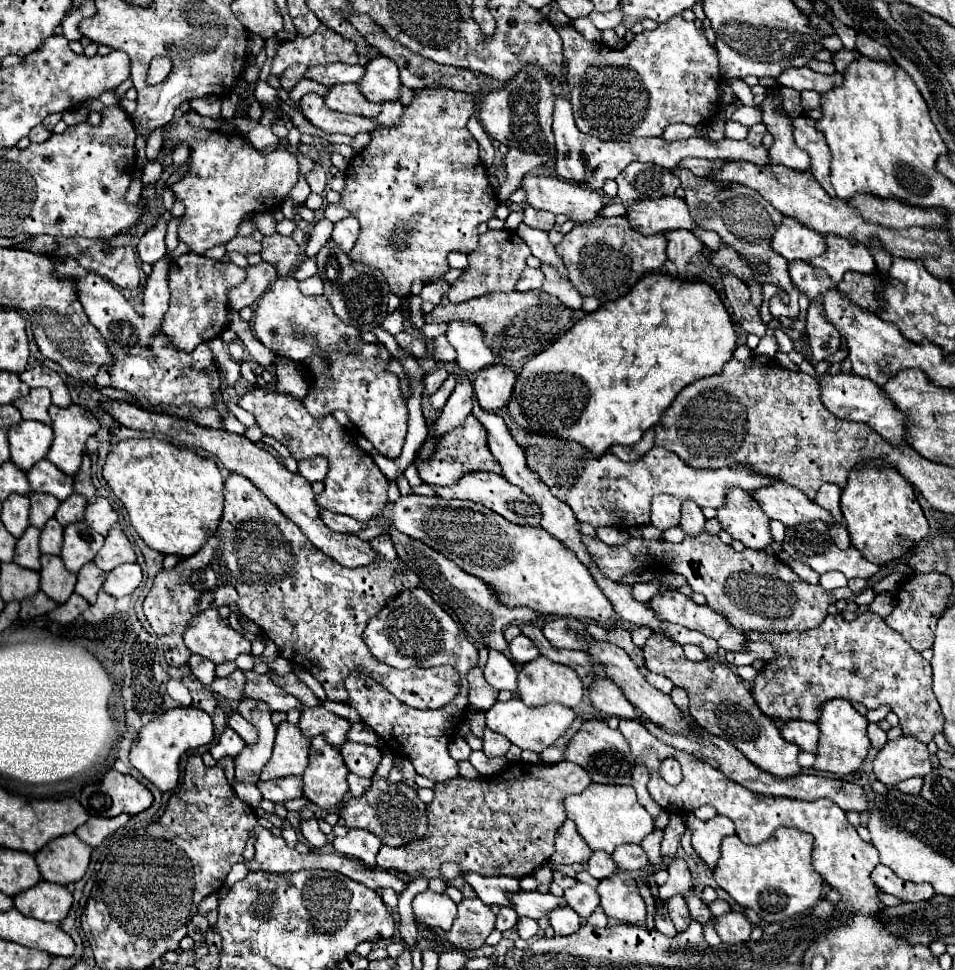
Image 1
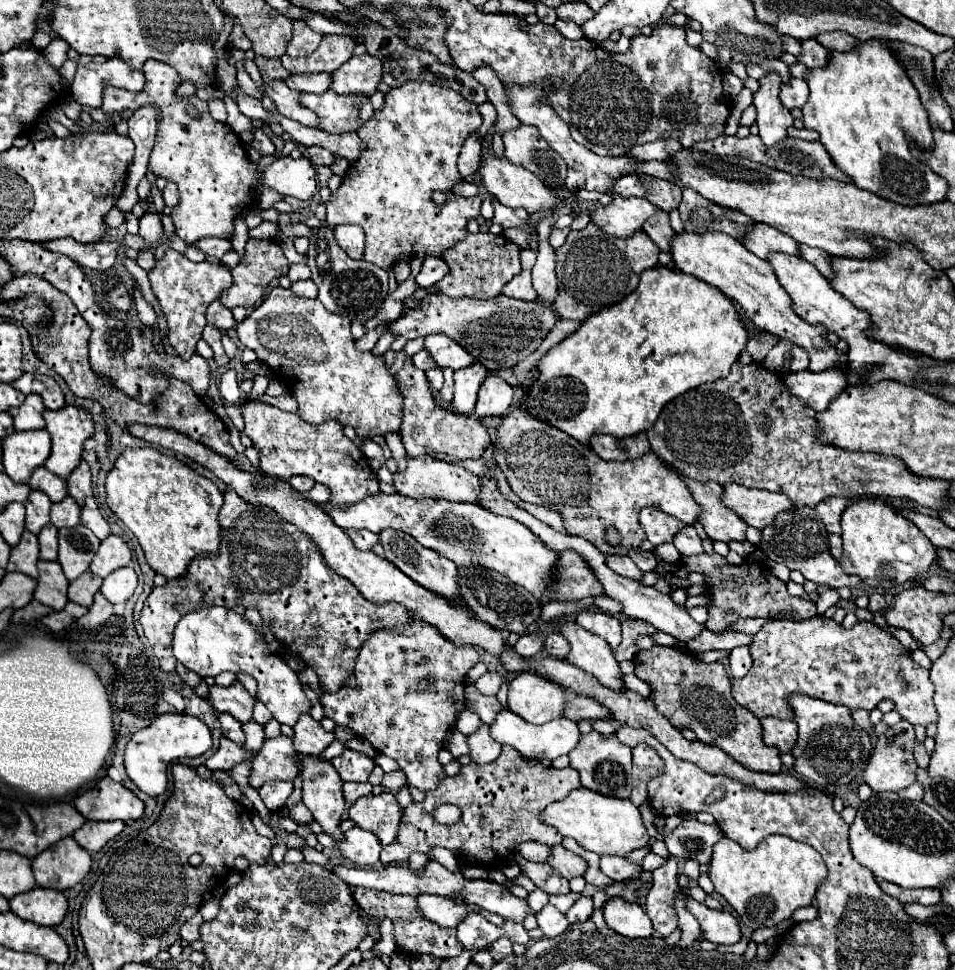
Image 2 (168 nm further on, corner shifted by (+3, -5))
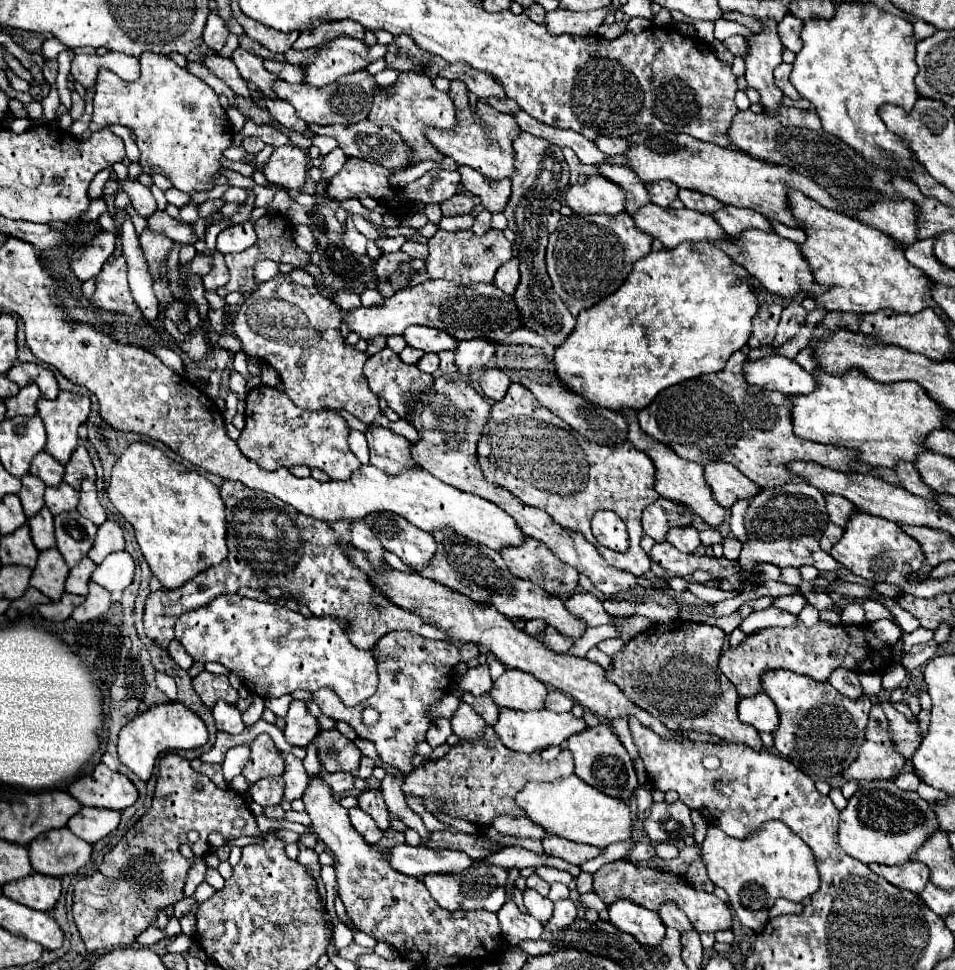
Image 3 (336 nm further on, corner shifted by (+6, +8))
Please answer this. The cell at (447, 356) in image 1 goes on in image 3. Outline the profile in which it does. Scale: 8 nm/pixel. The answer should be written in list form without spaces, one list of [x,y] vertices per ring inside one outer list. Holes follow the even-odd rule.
[[[406,346],[402,352],[400,352],[400,358],[406,362],[406,364],[416,364],[420,358],[424,356],[422,350],[416,350],[412,346]]]

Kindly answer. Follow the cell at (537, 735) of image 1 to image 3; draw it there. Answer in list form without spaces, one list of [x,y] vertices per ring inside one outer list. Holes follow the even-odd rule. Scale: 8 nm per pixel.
[[[500,708],[500,716],[498,722],[494,724],[496,734],[500,736],[500,740],[504,742],[504,746],[508,746],[510,750],[516,752],[540,752],[544,748],[550,746],[560,746],[564,740],[568,740],[572,734],[578,734],[580,730],[586,728],[584,718],[576,718],[572,712],[552,712],[552,710],[536,710],[536,712],[520,712],[520,710],[510,710],[510,708]]]

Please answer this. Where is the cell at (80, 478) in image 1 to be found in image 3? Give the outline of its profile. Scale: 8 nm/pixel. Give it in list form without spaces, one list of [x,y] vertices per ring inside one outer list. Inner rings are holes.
[[[78,446],[70,458],[70,462],[66,464],[66,474],[64,474],[64,482],[68,482],[74,490],[78,490],[80,482],[88,478],[88,480],[96,480],[94,474],[94,466],[90,462],[90,456],[86,452],[84,446]]]

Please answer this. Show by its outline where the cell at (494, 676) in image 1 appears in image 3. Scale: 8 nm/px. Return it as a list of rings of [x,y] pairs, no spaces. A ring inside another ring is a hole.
[[[476,666],[476,668],[470,668],[464,676],[460,676],[456,680],[458,688],[464,690],[464,692],[470,692],[474,696],[478,694],[484,694],[484,692],[490,692],[492,690],[492,678],[490,678],[490,670],[488,666]]]

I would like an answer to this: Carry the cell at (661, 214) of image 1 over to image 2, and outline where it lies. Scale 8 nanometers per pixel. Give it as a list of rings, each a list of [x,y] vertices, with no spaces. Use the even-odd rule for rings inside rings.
[[[611,195],[611,197],[613,199],[609,205],[593,207],[589,211],[589,217],[597,227],[601,227],[605,233],[613,237],[633,235],[657,209],[645,199],[621,197],[621,195]]]

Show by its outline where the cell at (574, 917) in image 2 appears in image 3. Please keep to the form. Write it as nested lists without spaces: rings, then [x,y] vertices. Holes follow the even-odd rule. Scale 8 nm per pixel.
[[[566,898],[566,900],[558,900],[554,904],[554,916],[550,918],[550,922],[546,922],[546,928],[548,930],[556,930],[556,928],[564,928],[568,926],[574,918],[576,918],[576,904]]]

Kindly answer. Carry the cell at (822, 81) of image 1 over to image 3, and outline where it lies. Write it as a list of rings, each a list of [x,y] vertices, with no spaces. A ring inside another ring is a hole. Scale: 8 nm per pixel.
[[[740,34],[722,40],[722,44],[724,44],[734,56],[740,56],[740,58],[746,58],[746,56],[748,56],[748,42],[746,42],[746,38],[740,36]]]

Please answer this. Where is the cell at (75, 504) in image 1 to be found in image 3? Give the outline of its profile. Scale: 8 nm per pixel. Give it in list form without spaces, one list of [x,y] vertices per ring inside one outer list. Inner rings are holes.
[[[62,482],[60,486],[48,488],[46,494],[44,494],[44,500],[46,500],[48,510],[56,516],[56,514],[62,514],[62,512],[76,510],[76,506],[78,506],[78,492],[70,484]]]

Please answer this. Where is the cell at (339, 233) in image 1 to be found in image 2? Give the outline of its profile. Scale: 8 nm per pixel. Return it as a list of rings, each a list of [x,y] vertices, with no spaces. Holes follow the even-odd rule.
[[[339,225],[335,227],[335,237],[341,245],[341,249],[351,257],[351,259],[363,259],[363,249],[365,249],[365,233],[357,225]]]

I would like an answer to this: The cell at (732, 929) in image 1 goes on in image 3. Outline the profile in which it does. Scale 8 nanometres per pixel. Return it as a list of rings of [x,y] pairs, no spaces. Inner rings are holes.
[[[614,860],[610,864],[604,864],[598,872],[594,872],[594,892],[606,902],[612,904],[618,898],[630,898],[636,904],[658,910],[658,906],[666,900],[672,900],[680,906],[680,910],[686,912],[692,926],[698,932],[718,932],[718,930],[730,930],[732,928],[732,912],[726,902],[716,898],[714,894],[708,894],[704,890],[696,890],[690,884],[686,884],[686,878],[674,876],[662,870],[654,870],[648,866],[634,866],[628,860]]]

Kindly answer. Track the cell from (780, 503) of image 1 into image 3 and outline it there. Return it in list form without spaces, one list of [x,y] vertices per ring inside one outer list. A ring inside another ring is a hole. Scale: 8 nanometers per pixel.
[[[724,462],[706,464],[704,472],[706,472],[706,482],[710,484],[716,502],[722,504],[726,510],[730,510],[736,500],[750,500],[762,490],[750,478],[740,474],[736,466],[730,466]]]

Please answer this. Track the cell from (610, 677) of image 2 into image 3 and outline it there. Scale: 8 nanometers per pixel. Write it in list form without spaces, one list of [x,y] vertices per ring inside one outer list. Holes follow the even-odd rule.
[[[518,580],[512,582],[514,596],[492,596],[488,604],[494,604],[498,612],[510,618],[534,620],[540,618],[546,624],[552,624],[566,638],[576,642],[586,632],[586,622],[582,622],[576,614],[570,614],[564,602],[558,596],[546,594],[540,586],[532,586],[532,582]]]

